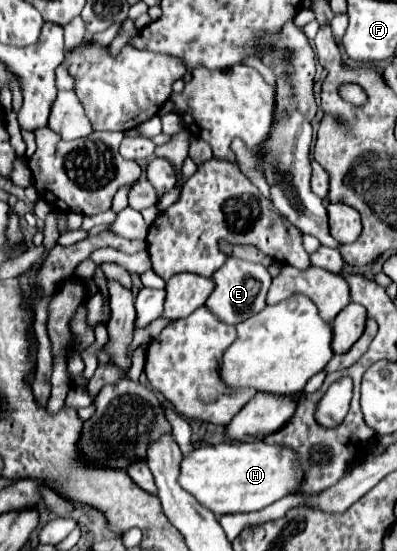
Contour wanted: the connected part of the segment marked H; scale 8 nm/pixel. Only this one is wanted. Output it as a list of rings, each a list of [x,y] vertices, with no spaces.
[[[219,443],[193,449],[181,461],[179,485],[191,493],[203,507],[217,517],[227,513],[245,513],[267,507],[283,495],[295,493],[303,481],[303,471],[295,453],[285,447],[255,443]]]

